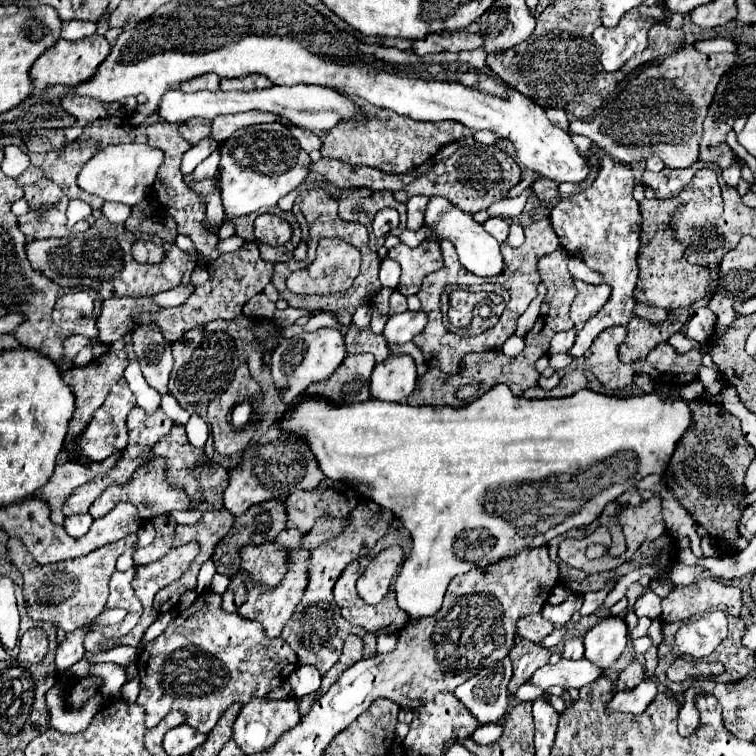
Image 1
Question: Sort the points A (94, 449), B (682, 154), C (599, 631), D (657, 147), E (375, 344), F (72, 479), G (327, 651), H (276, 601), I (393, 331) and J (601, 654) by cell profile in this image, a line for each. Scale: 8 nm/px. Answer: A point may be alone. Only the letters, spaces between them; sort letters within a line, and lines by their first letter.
A
B D
C J
E
F
G
H
I

